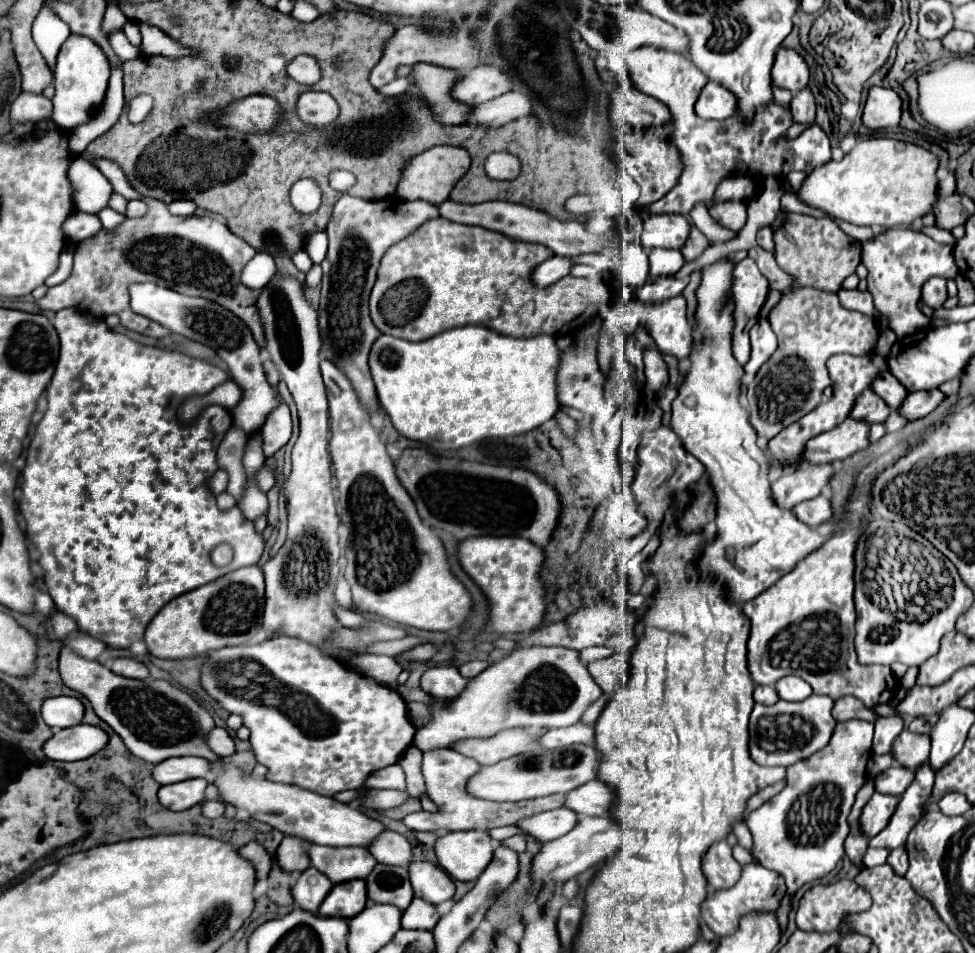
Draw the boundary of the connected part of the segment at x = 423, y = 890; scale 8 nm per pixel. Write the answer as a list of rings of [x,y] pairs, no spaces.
[[[411,862],[409,874],[415,896],[429,904],[437,906],[445,900],[451,900],[455,894],[455,882],[447,872],[441,872],[441,868],[433,866],[431,862]]]

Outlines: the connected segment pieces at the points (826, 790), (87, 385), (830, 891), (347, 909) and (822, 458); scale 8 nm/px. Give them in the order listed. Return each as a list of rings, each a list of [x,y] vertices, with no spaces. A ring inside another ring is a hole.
[[[847,720],[835,726],[835,732],[821,752],[791,764],[787,768],[787,784],[785,788],[765,802],[759,810],[747,814],[747,826],[753,836],[751,856],[765,868],[779,872],[785,878],[785,884],[791,894],[795,894],[803,884],[813,882],[825,874],[829,874],[835,864],[843,858],[843,842],[847,836],[847,816],[855,802],[855,794],[865,782],[865,764],[871,758],[871,740],[873,740],[873,724],[865,720]]]
[[[75,308],[59,310],[53,324],[55,324],[55,330],[59,332],[59,338],[61,338],[61,354],[59,354],[55,376],[53,376],[51,384],[45,388],[45,392],[41,394],[47,398],[49,406],[47,406],[41,422],[37,424],[35,438],[31,440],[31,446],[29,446],[27,464],[17,476],[17,487],[21,489],[22,494],[19,501],[15,499],[15,510],[17,510],[17,516],[21,515],[26,522],[26,530],[23,531],[23,534],[25,534],[27,552],[29,552],[28,545],[30,544],[37,547],[37,550],[41,552],[39,564],[45,570],[43,580],[45,580],[45,586],[47,586],[55,606],[63,614],[75,618],[81,632],[109,644],[111,648],[129,648],[129,644],[133,644],[137,640],[143,640],[147,624],[153,620],[153,616],[169,600],[173,600],[173,598],[177,598],[177,596],[181,596],[181,594],[185,594],[193,588],[199,588],[207,582],[213,582],[219,576],[223,576],[227,572],[233,572],[241,566],[253,566],[253,564],[259,562],[259,558],[263,554],[265,540],[255,530],[253,522],[249,522],[237,506],[235,506],[235,516],[229,514],[227,510],[219,510],[217,502],[215,502],[215,494],[211,494],[209,484],[207,484],[209,478],[217,470],[217,462],[215,462],[217,446],[221,444],[225,432],[233,424],[231,412],[213,404],[213,406],[203,408],[201,414],[189,424],[183,424],[177,418],[177,410],[187,398],[209,394],[215,386],[225,382],[229,376],[221,368],[217,368],[217,366],[213,366],[205,360],[191,358],[191,356],[185,356],[181,352],[167,352],[167,350],[161,350],[161,348],[143,346],[143,344],[127,338],[125,334],[117,334],[117,332],[109,330],[109,326],[101,318],[93,318],[91,314],[81,314]],[[219,544],[229,544],[233,548],[233,560],[223,568],[215,566],[211,562],[211,552]]]
[[[839,880],[833,884],[815,884],[801,898],[799,910],[796,912],[797,928],[820,933],[836,931],[843,916],[860,913],[865,908],[863,900],[869,900],[869,894],[861,886],[857,886],[853,880]],[[803,926],[811,926],[811,928],[803,928]],[[819,926],[823,926],[823,928],[819,928]]]
[[[349,880],[335,884],[329,896],[323,900],[319,914],[321,916],[337,916],[337,918],[353,918],[357,916],[367,902],[365,880]]]
[[[845,420],[837,428],[823,432],[821,436],[815,436],[813,440],[807,440],[805,452],[801,454],[801,464],[827,464],[835,460],[845,460],[851,454],[865,450],[869,446],[867,442],[869,424],[861,420]]]

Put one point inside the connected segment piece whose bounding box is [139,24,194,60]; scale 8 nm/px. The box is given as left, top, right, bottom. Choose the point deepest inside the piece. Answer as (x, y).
(155, 42)

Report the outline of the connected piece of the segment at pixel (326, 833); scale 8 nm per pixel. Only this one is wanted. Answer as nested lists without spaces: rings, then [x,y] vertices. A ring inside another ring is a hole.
[[[213,762],[213,772],[215,772],[215,786],[219,788],[219,794],[223,796],[225,802],[237,808],[245,808],[251,814],[251,818],[267,822],[287,836],[301,836],[311,844],[367,848],[369,840],[375,840],[379,832],[387,830],[379,820],[373,820],[361,810],[337,802],[335,798],[327,798],[289,784],[255,780],[253,776],[243,776],[239,768],[223,762]]]

